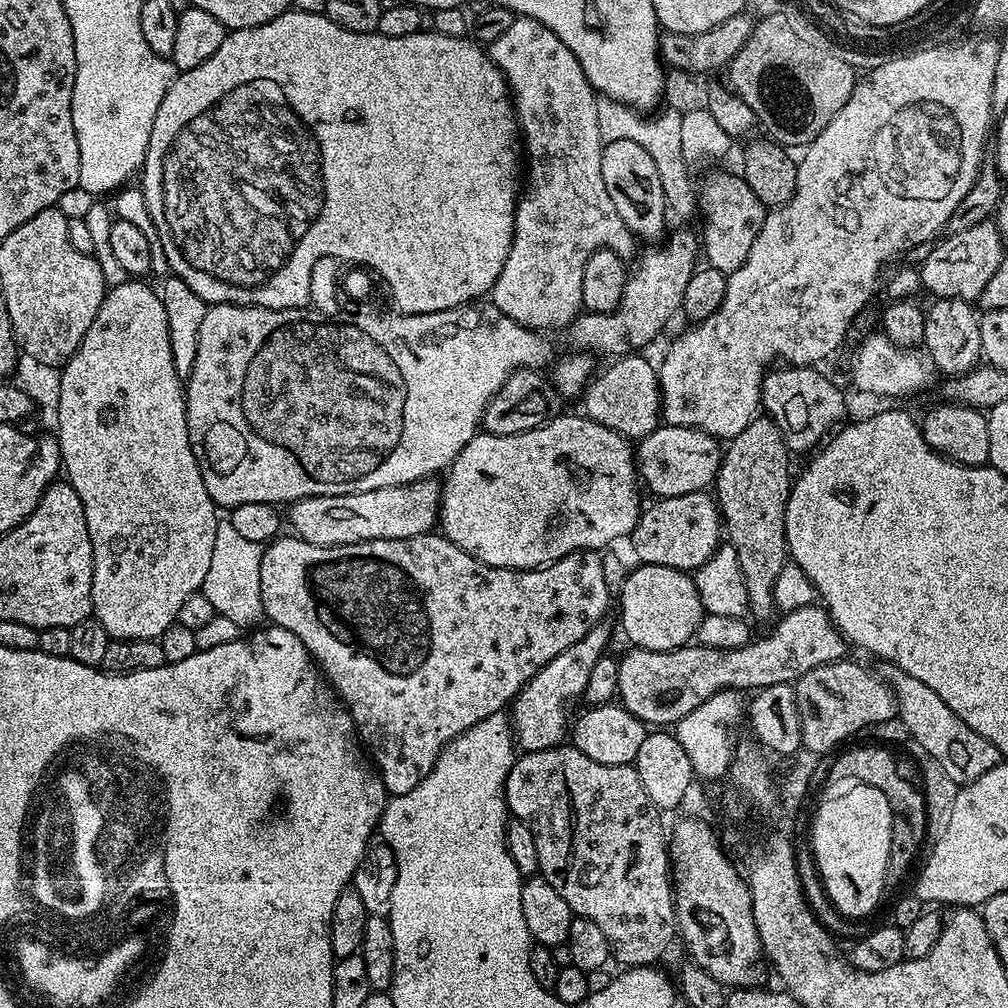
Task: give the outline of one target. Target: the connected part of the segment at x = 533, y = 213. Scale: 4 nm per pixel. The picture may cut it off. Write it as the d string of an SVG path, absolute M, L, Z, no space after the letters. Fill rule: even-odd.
M517 16L493 44L487 45L486 51L504 75L509 93L514 97L522 148L526 153L526 183L516 202L514 238L510 254L506 254L506 266L502 266L502 274L498 274L498 282L494 282L492 287L490 300L498 310L502 310L502 314L506 314L506 318L524 328L564 330L581 315L582 270L590 254L605 248L614 250L614 254L628 262L638 252L637 237L618 214L602 178L603 147L598 134L596 105L598 93L590 86L578 58L570 54L570 46L566 46L554 30L529 16Z

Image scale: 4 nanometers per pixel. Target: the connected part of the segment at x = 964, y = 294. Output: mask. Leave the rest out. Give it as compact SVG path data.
M991 219L962 229L961 232L945 235L933 247L924 264L919 265L923 291L933 292L931 295L941 300L979 301L982 290L986 290L986 282L994 278L994 270L998 270L998 266L1006 258L1004 248L1006 241L1000 237L1000 231Z

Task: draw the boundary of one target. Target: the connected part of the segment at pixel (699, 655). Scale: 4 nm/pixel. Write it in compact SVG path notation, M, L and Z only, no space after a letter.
M813 602L793 612L785 612L779 618L781 620L765 636L757 635L746 646L734 650L685 646L671 648L665 652L655 652L649 648L633 647L632 652L619 657L619 703L623 704L626 710L630 710L630 714L634 714L634 718L641 720L645 726L676 726L695 707L701 706L707 700L719 697L720 692L724 689L752 688L751 690L759 690L775 684L792 684L799 680L802 674L806 674L818 666L845 659L846 641L828 617L827 608L819 603Z

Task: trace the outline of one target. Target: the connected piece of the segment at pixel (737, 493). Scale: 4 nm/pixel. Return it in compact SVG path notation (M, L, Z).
M766 414L757 415L742 430L742 434L727 441L720 457L720 469L714 481L714 499L720 509L722 528L727 543L734 546L738 554L738 566L742 566L742 578L746 582L746 594L751 615L768 616L774 612L772 595L774 582L789 559L788 543L784 537L784 515L788 505L788 493L792 491L793 481L788 480L788 444L784 441L782 430Z

